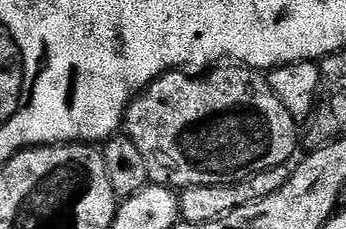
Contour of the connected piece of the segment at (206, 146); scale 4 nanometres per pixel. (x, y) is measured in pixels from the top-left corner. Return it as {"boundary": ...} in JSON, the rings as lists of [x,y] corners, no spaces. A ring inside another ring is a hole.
{"boundary":[[[218,65],[199,74],[202,75],[199,79],[193,79],[190,75],[193,74],[182,69],[166,72],[155,83],[151,83],[145,91],[134,96],[130,109],[126,113],[125,134],[129,135],[130,140],[136,145],[136,149],[140,149],[140,154],[144,156],[144,165],[150,174],[151,184],[171,189],[195,187],[196,185],[232,185],[233,183],[242,183],[245,179],[250,179],[273,167],[287,166],[291,162],[289,159],[293,157],[294,150],[298,147],[299,124],[292,117],[292,113],[288,113],[288,109],[284,109],[284,105],[280,105],[280,97],[276,97],[276,93],[272,93],[265,74],[241,65]]]}

